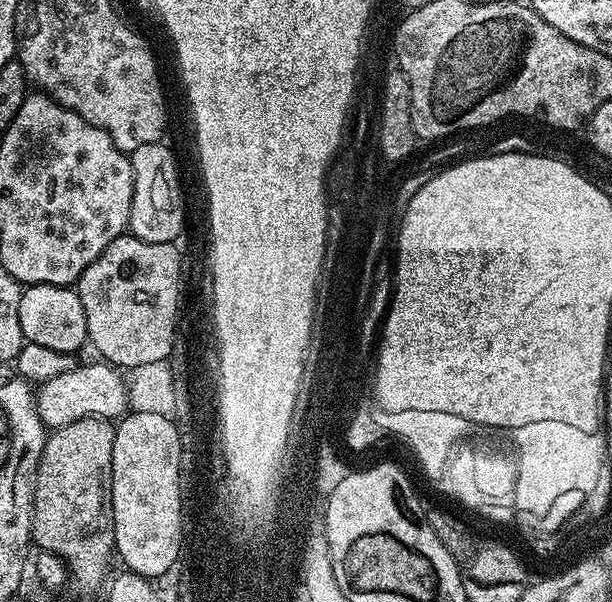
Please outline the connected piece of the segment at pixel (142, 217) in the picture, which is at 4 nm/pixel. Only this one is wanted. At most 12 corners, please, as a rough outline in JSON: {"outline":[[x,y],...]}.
{"outline":[[130,153],[128,232],[171,244],[184,232],[177,153]]}

